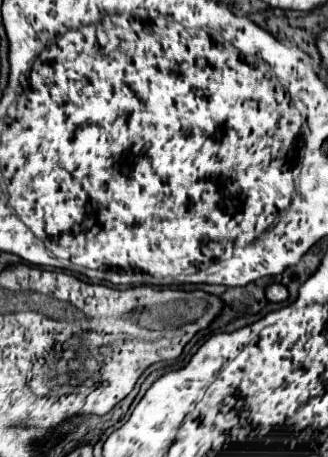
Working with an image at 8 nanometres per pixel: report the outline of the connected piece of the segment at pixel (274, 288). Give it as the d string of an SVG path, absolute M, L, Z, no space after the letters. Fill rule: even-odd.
M272 283L266 287L266 297L274 303L280 303L280 301L286 301L288 299L288 287L282 285L282 283Z

